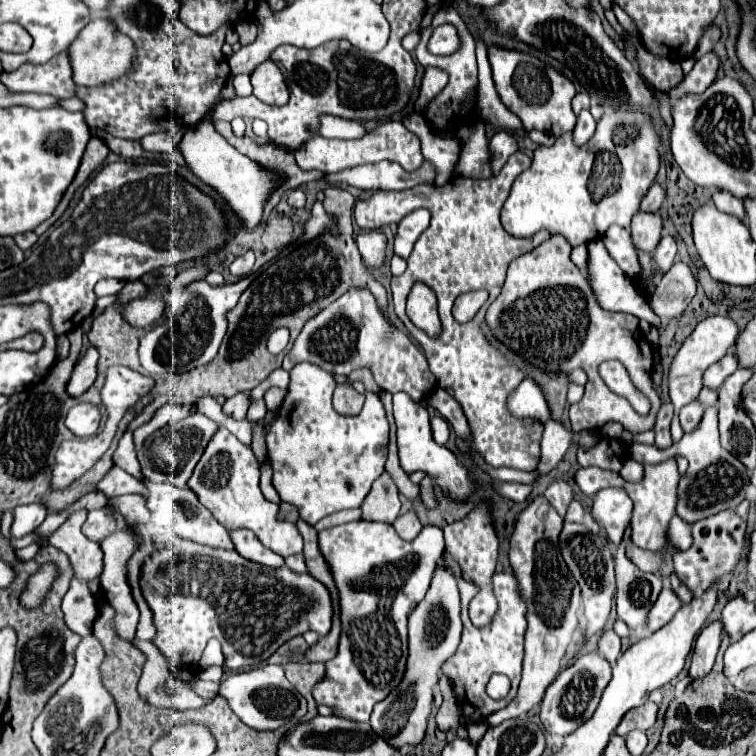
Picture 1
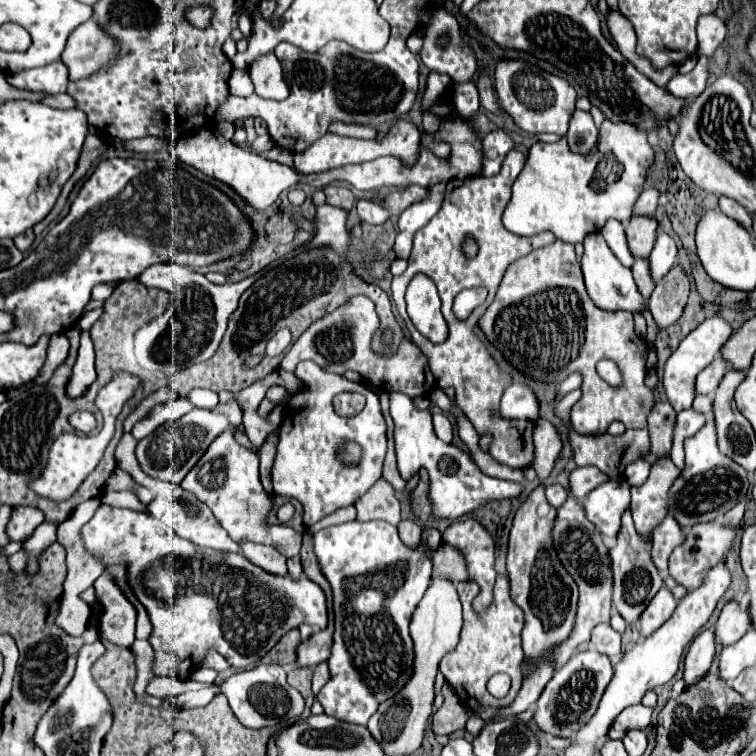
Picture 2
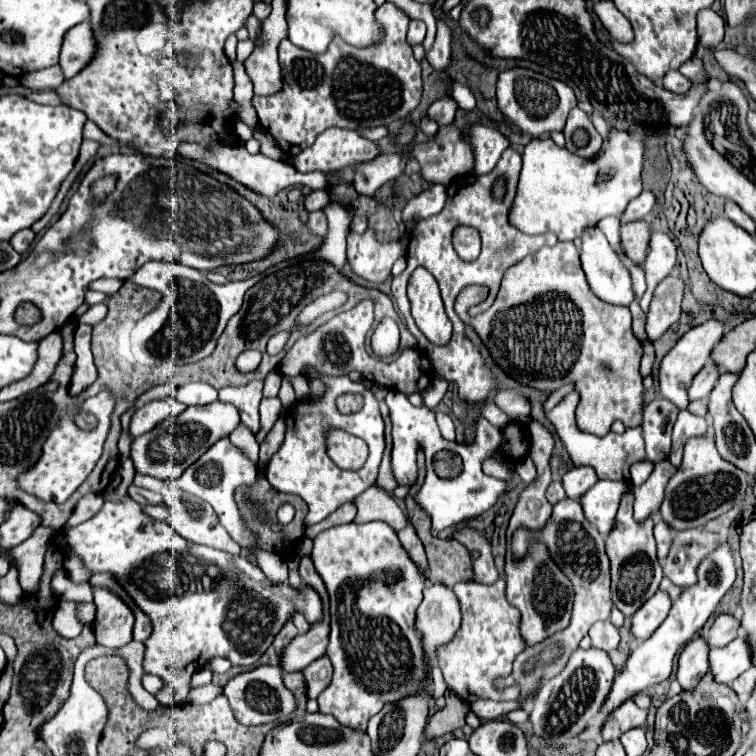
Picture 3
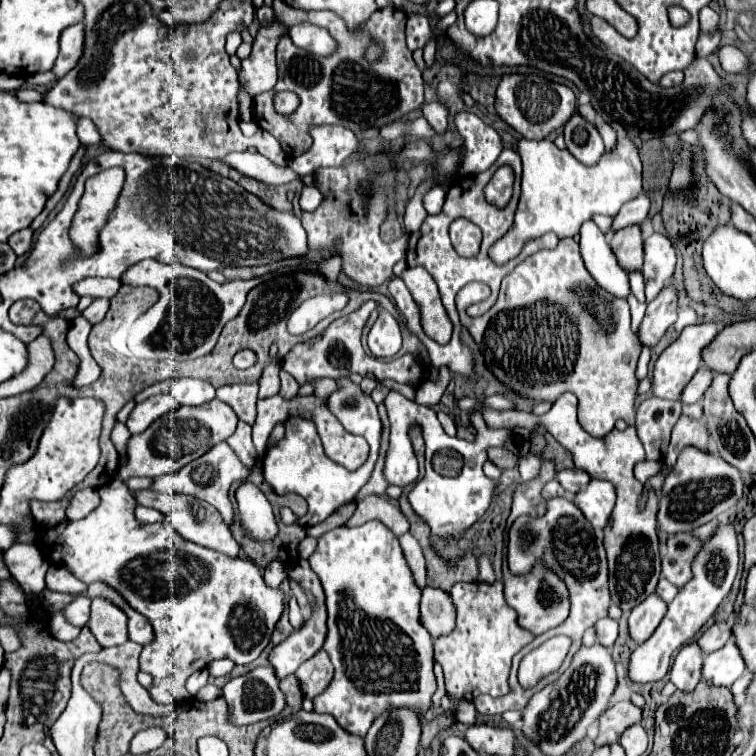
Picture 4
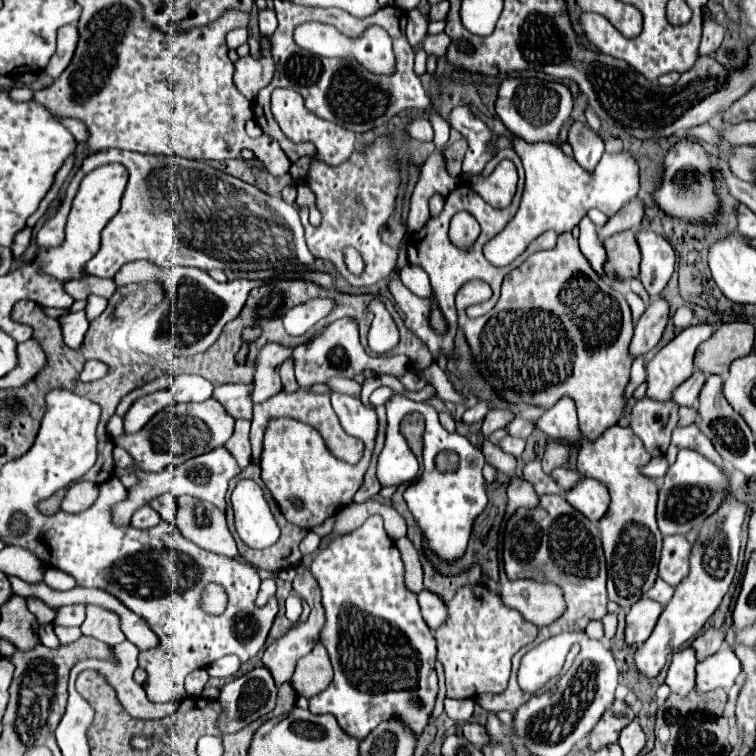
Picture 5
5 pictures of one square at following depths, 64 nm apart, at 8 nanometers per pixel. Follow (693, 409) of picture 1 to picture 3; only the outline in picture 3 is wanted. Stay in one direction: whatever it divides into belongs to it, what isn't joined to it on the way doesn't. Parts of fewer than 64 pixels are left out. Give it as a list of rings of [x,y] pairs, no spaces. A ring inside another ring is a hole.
[[[680,410],[678,420],[674,424],[674,432],[672,432],[672,452],[668,456],[668,460],[678,466],[680,462],[680,442],[684,444],[688,438],[692,436],[702,436],[708,432],[708,424],[702,416],[696,416],[688,410]]]

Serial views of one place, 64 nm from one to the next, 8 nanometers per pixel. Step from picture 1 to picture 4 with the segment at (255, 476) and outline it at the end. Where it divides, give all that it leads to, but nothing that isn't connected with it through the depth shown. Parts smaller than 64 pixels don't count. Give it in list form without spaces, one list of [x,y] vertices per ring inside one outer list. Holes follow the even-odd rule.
[[[220,442],[212,450],[208,450],[204,456],[194,460],[192,464],[186,464],[180,472],[172,472],[168,476],[156,478],[152,488],[166,492],[166,494],[180,492],[180,494],[190,494],[190,496],[196,496],[200,500],[206,500],[208,504],[212,504],[222,514],[224,524],[230,528],[234,522],[234,506],[230,502],[230,486],[234,482],[246,482],[248,476],[250,476],[250,468],[240,462],[236,452],[232,448],[228,448],[226,442]]]

